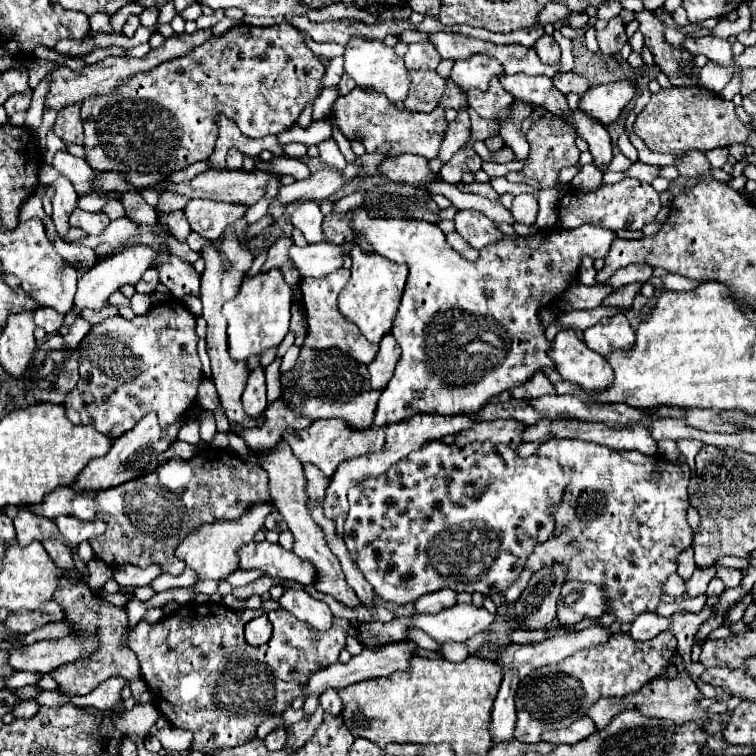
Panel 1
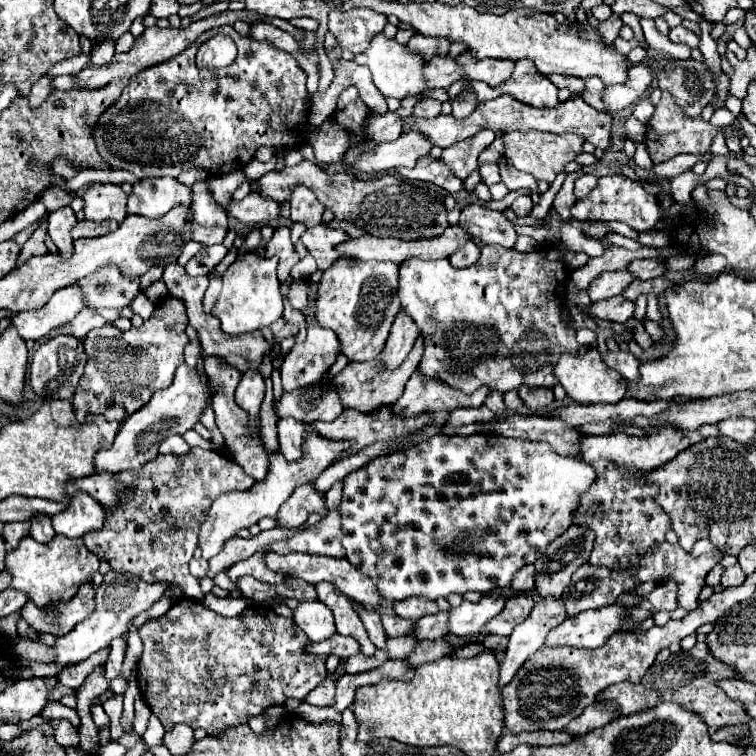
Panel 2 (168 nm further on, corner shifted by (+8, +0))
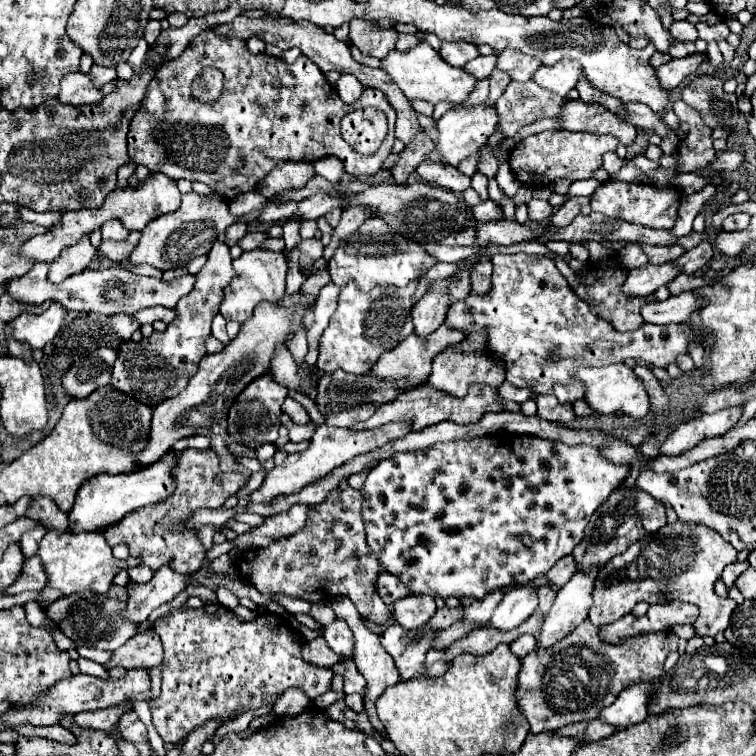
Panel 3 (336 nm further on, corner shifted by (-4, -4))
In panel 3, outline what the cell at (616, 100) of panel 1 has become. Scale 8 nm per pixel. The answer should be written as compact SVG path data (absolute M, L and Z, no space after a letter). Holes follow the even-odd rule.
M690 54L686 58L678 58L678 60L670 60L666 64L662 64L660 68L656 68L660 86L666 90L674 90L678 88L690 74L694 74L698 70L698 66L706 60L706 54Z

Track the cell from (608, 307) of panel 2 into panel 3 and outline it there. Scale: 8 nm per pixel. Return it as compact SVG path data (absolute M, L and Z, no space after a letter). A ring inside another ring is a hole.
M682 292L678 296L670 296L664 302L652 302L642 308L644 322L650 324L670 324L670 322L686 322L692 312L700 310L706 304L704 298L696 298L694 292Z

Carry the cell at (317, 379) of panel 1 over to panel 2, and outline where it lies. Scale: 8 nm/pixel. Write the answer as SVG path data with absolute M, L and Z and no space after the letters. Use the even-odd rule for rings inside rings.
M418 340L412 348L412 352L408 354L408 358L392 372L376 372L376 360L372 362L350 362L340 374L336 376L330 376L328 372L324 372L324 380L328 382L328 388L330 386L336 386L334 390L338 392L340 396L340 402L344 408L354 408L358 412L374 412L382 406L392 406L404 392L404 384L408 382L408 378L412 376L412 372L416 370L416 364L420 362L420 356L424 352L424 346L422 346L422 340Z

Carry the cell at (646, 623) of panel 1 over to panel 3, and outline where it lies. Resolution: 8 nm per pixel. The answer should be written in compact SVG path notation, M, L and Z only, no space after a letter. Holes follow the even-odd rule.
M680 520L666 524L658 532L642 536L624 554L614 556L600 570L594 588L594 606L588 618L592 624L604 626L630 614L638 602L666 604L676 598L698 606L699 616L693 624L697 635L716 636L728 628L736 602L718 598L714 594L714 582L728 564L736 562L736 556L738 550L706 524L686 524Z

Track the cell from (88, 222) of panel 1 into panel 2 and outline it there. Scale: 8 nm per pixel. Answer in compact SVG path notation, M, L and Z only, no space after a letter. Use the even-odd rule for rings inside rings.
M80 220L76 222L76 226L72 228L72 238L94 238L94 236L102 236L108 234L112 230L116 230L118 224L114 220L104 220L104 222L92 222L92 220Z

